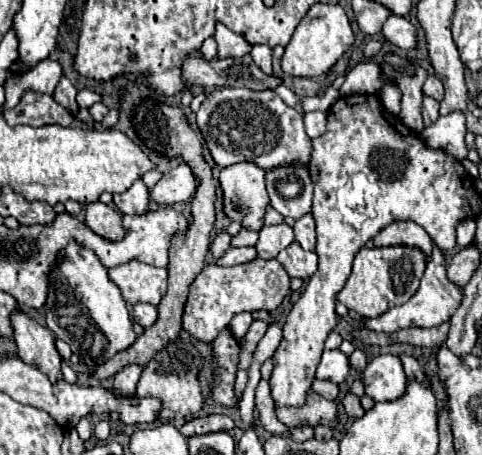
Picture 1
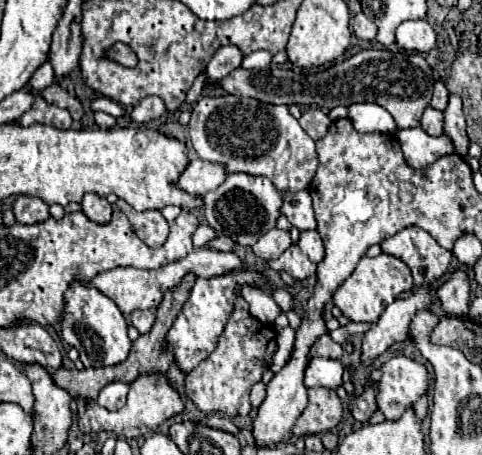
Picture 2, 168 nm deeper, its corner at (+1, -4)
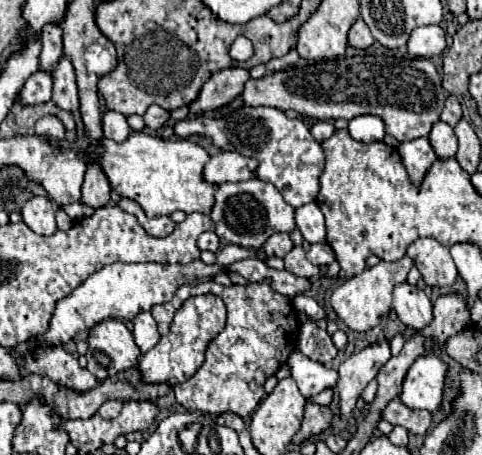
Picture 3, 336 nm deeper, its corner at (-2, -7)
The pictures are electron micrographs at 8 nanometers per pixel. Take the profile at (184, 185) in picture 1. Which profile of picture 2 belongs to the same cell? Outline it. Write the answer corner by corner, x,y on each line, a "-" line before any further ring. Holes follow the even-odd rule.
192,160
188,168
182,172
178,186
186,190
188,194
200,194
204,196
210,190
216,190
224,180
228,172
224,164
218,162
208,162
208,160

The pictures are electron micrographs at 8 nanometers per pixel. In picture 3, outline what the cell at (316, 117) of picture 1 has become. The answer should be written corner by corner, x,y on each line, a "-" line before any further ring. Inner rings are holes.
315,121
315,125
311,127
311,135
313,135
319,143
325,141
325,139
329,139
333,133
335,133
335,127
333,127
333,123
329,123
329,121

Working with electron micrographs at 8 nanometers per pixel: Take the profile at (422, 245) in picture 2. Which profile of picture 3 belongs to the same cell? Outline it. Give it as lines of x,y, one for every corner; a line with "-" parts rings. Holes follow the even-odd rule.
421,237
407,247
407,255
419,269
427,287
449,287
457,279
457,267
445,245
431,237

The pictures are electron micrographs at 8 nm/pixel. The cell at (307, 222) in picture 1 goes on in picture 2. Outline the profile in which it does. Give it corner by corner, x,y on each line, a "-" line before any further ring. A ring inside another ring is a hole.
308,230
308,232
302,232
300,234
300,242
298,242
300,250
312,260
312,262
320,262
324,258
324,244
322,244
322,238
316,230

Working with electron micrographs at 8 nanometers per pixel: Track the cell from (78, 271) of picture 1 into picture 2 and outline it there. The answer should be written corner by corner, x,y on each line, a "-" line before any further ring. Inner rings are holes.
74,282
66,292
66,306
62,318
62,338
78,348
80,360
86,368
116,366
128,358
132,340
128,338
128,324
118,306
96,288

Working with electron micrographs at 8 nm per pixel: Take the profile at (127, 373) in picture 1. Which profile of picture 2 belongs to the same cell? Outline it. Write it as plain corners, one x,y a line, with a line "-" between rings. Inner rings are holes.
112,382
112,384
108,384
108,386
102,388
96,404
102,406
102,408
108,408
108,410
120,410
124,406
128,388
130,386
124,384
124,382

